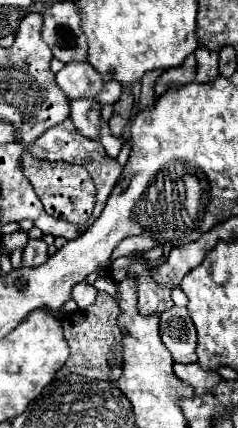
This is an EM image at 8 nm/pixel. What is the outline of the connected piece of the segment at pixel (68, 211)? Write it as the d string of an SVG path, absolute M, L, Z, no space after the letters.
M23 157L23 167L49 215L75 225L87 225L95 207L95 185L87 171L71 171L71 167L63 167L59 163L43 163L35 157Z

